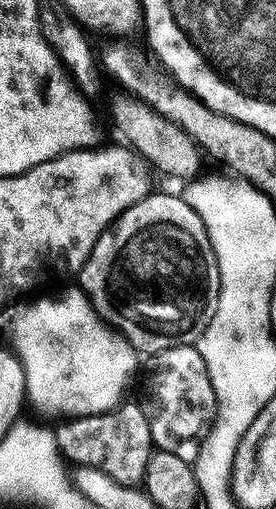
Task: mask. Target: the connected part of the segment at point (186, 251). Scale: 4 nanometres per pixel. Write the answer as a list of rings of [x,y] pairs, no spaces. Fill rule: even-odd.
[[[167,193],[147,194],[106,228],[81,268],[79,287],[86,299],[138,353],[156,354],[175,346],[196,345],[215,314],[221,293],[219,266],[204,228],[194,228],[173,217]]]

